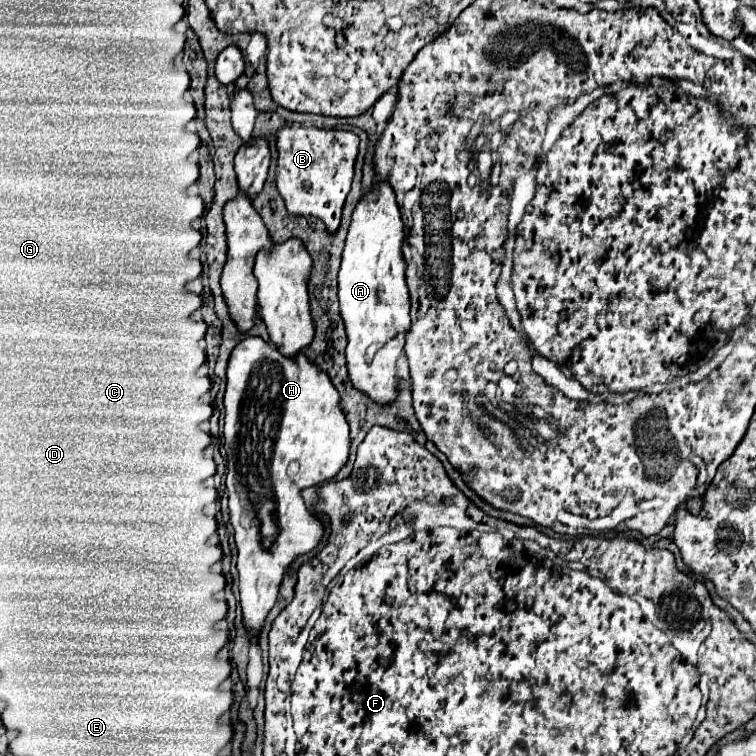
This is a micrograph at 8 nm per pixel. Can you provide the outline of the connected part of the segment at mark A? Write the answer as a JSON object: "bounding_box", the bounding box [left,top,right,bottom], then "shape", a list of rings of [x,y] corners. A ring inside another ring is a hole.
{"bounding_box":[338,182,410,406],"shape":[[[374,182],[372,190],[364,194],[352,214],[338,274],[338,298],[348,334],[348,378],[356,390],[366,394],[378,406],[390,406],[398,398],[396,360],[402,356],[404,338],[410,326],[410,296],[404,278],[402,242],[404,224],[396,204],[396,194],[386,182]],[[388,342],[392,342],[392,348],[382,348],[382,360],[372,360],[368,364],[368,348],[374,344],[386,346]]]}

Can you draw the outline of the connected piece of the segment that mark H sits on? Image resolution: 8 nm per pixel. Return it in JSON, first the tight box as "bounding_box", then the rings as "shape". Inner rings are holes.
{"bounding_box":[224,336,350,638],"shape":[[[258,336],[244,338],[232,352],[228,362],[228,386],[224,394],[226,408],[226,424],[224,438],[228,450],[228,474],[226,474],[226,490],[230,496],[230,522],[236,532],[238,546],[238,572],[240,572],[240,608],[242,608],[242,624],[248,632],[248,638],[258,638],[264,628],[264,620],[272,610],[278,586],[282,582],[286,566],[298,556],[306,554],[322,538],[322,524],[306,510],[302,490],[322,484],[330,480],[348,460],[350,454],[350,426],[344,418],[344,412],[338,406],[338,390],[332,386],[326,372],[314,366],[306,354],[298,354],[296,358],[282,356],[274,344],[266,344]],[[270,504],[276,534],[272,540],[266,540],[260,534],[260,510]]]}

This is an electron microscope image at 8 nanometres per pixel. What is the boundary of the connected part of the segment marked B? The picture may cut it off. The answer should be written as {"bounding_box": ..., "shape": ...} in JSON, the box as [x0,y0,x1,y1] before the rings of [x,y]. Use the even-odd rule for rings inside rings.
{"bounding_box":[276,126,358,232],"shape":[[[284,126],[276,132],[276,150],[276,188],[284,198],[288,212],[294,216],[318,216],[328,226],[328,232],[336,232],[354,176],[358,136],[346,130]]]}

